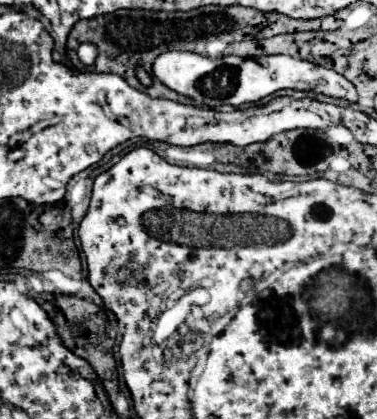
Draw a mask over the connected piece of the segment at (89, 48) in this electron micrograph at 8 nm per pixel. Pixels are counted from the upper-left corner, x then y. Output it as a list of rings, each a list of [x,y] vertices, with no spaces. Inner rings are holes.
[[[85,42],[85,44],[81,44],[77,48],[77,56],[79,56],[79,60],[81,60],[83,66],[91,66],[95,62],[95,58],[97,58],[97,48],[93,44]]]

